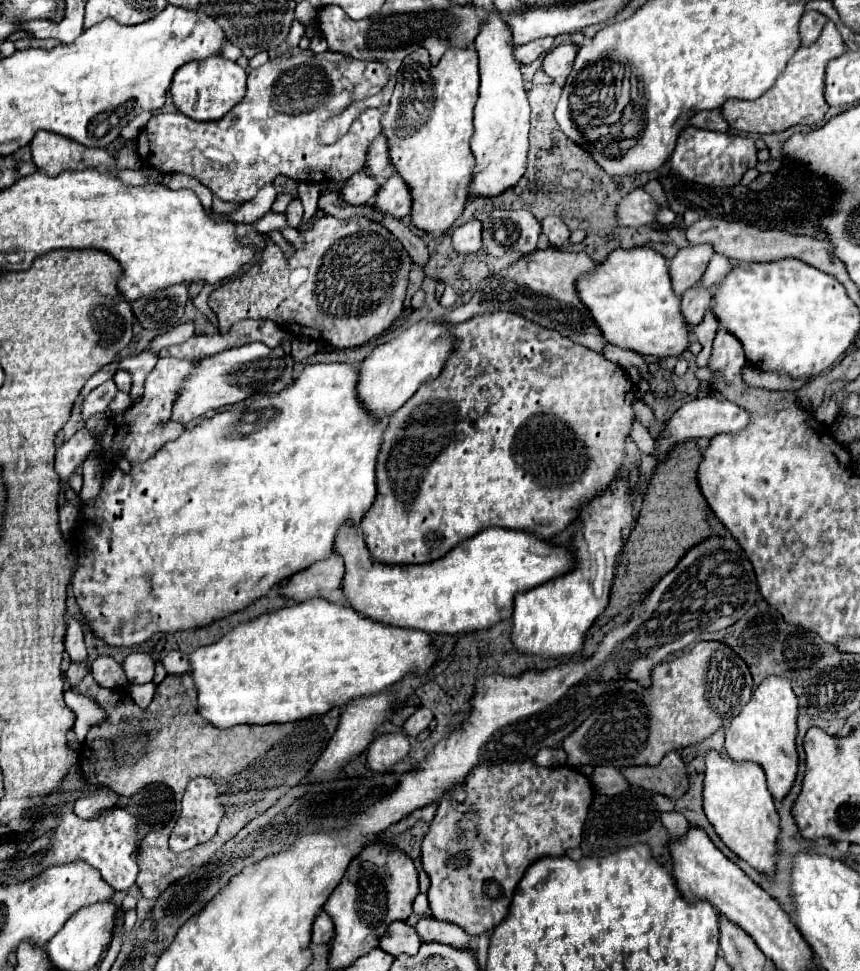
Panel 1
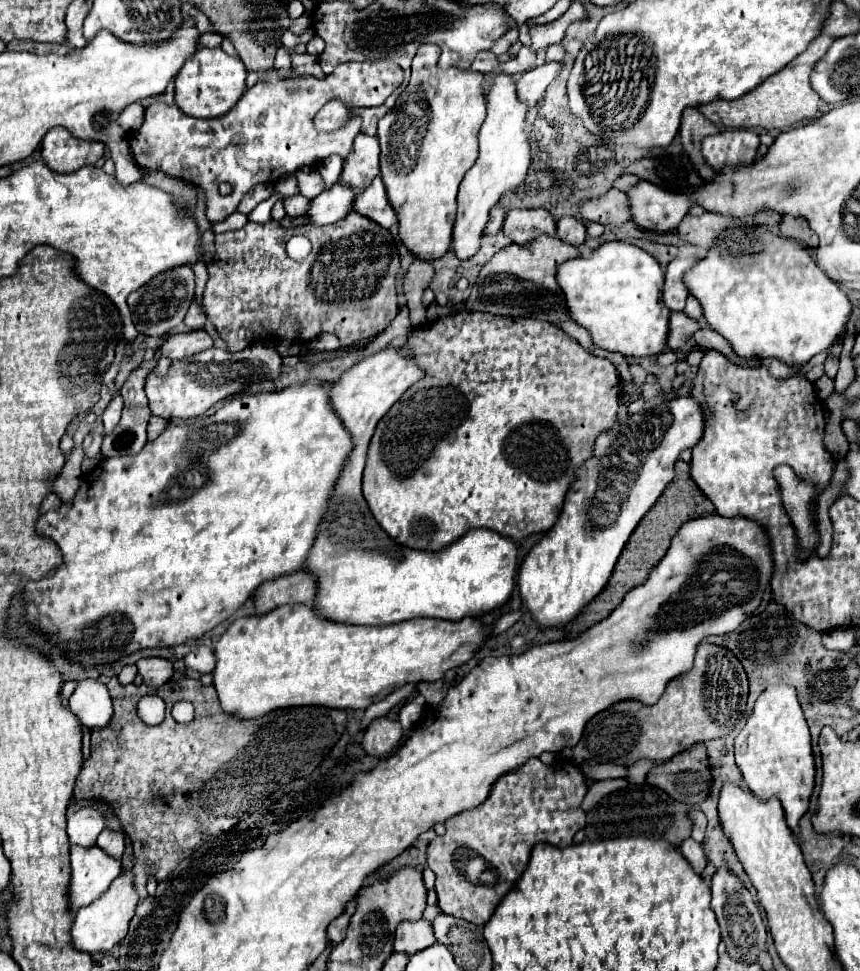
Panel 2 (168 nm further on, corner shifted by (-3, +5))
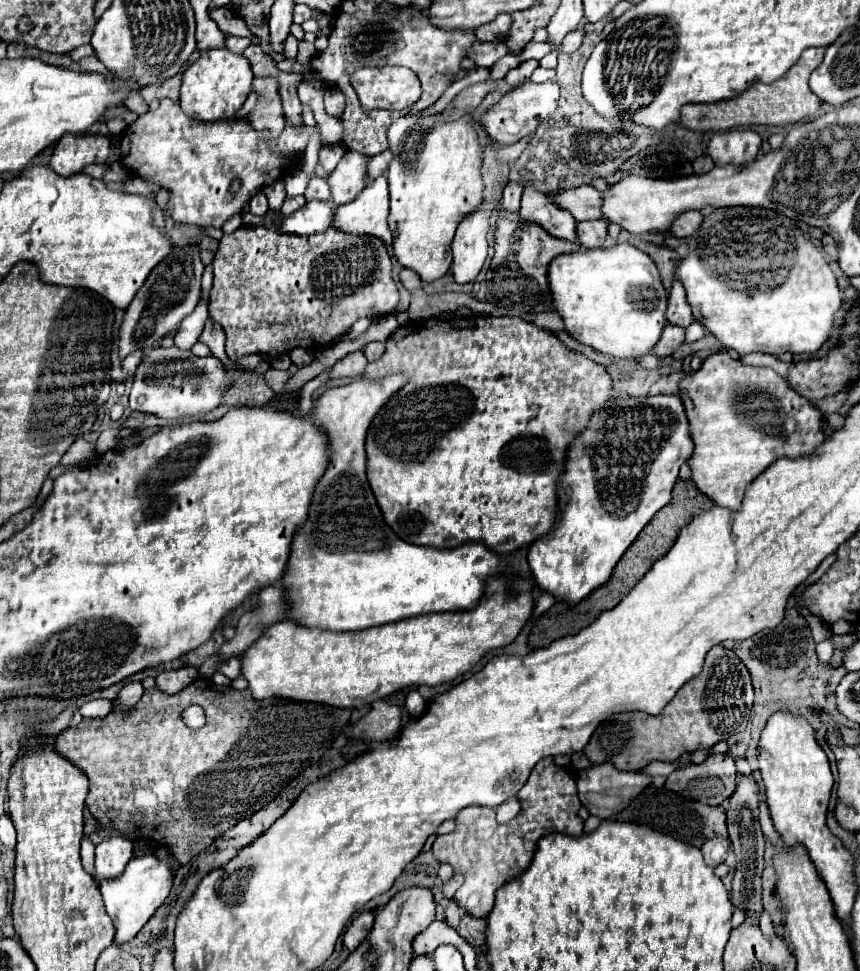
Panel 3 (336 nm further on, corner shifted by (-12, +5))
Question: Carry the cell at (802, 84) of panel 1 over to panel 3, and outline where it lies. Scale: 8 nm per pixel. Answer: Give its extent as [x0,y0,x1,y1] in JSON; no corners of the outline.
[679,47,825,133]

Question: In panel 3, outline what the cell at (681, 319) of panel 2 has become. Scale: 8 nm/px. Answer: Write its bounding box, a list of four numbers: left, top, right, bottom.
[653,325,685,357]

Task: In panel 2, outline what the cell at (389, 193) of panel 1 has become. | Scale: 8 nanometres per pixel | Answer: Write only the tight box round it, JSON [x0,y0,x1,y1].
[352,177,398,227]

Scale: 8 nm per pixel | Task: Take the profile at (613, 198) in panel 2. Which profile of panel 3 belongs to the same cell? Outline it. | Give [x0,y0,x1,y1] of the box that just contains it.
[547,185,601,221]

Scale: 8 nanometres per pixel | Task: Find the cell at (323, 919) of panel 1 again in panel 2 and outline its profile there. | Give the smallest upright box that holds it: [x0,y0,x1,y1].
[328,911,350,945]

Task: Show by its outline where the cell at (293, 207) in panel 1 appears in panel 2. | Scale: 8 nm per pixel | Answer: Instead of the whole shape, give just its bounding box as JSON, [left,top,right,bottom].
[284,195,310,217]

